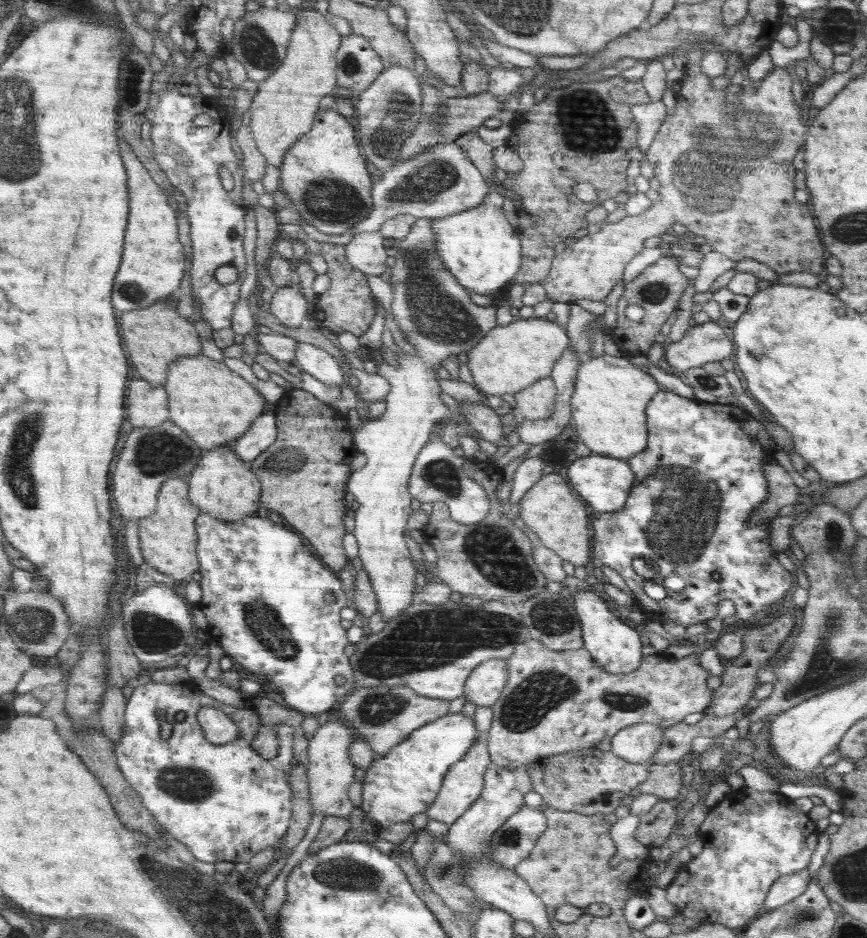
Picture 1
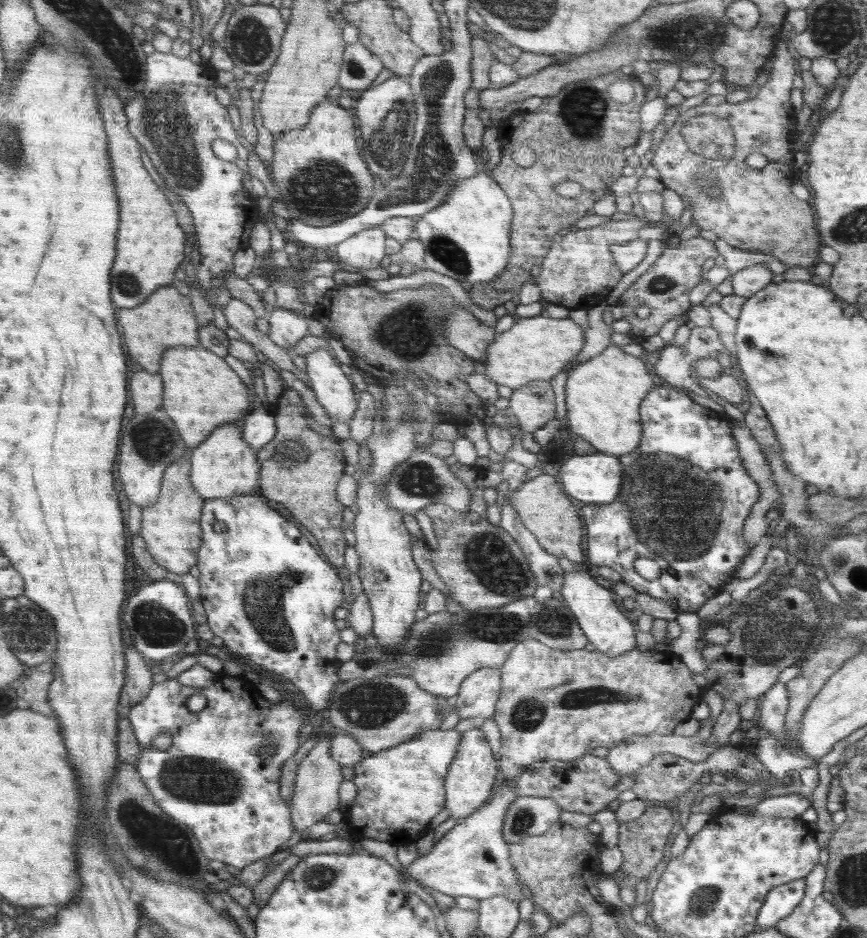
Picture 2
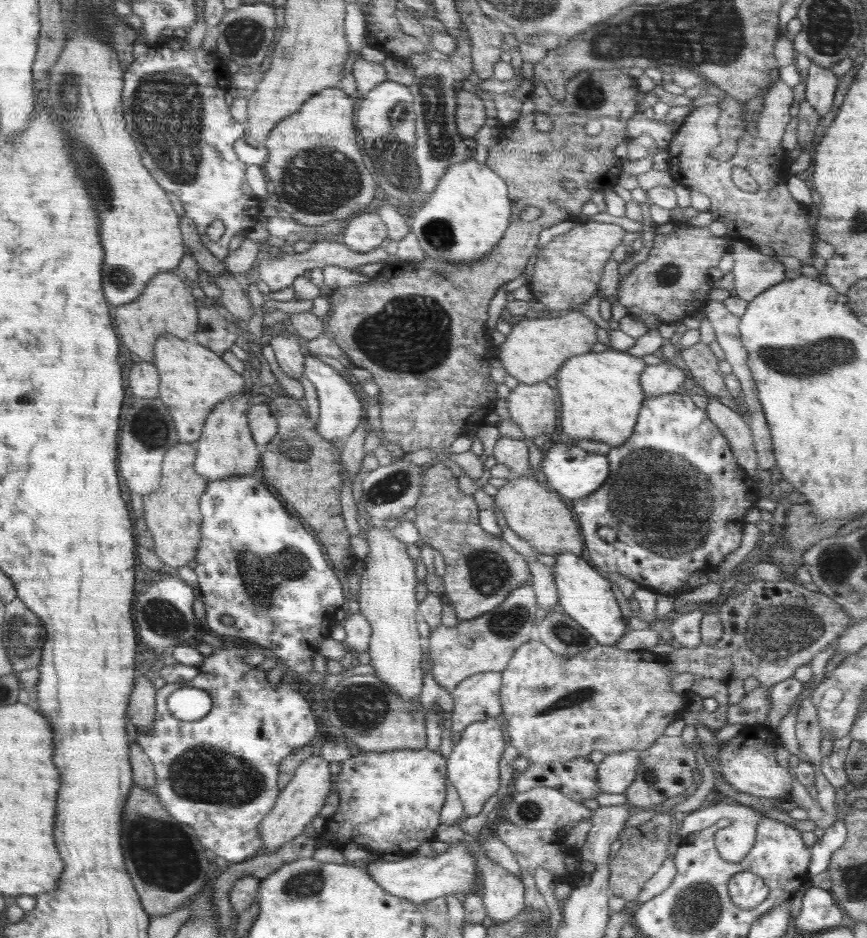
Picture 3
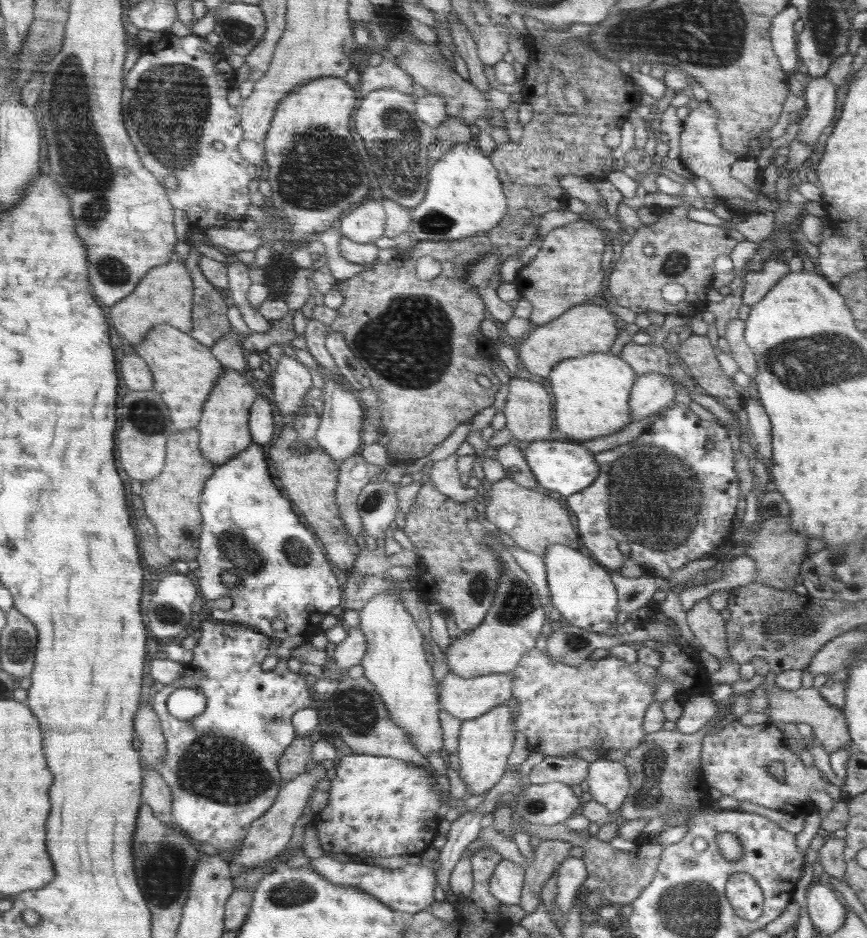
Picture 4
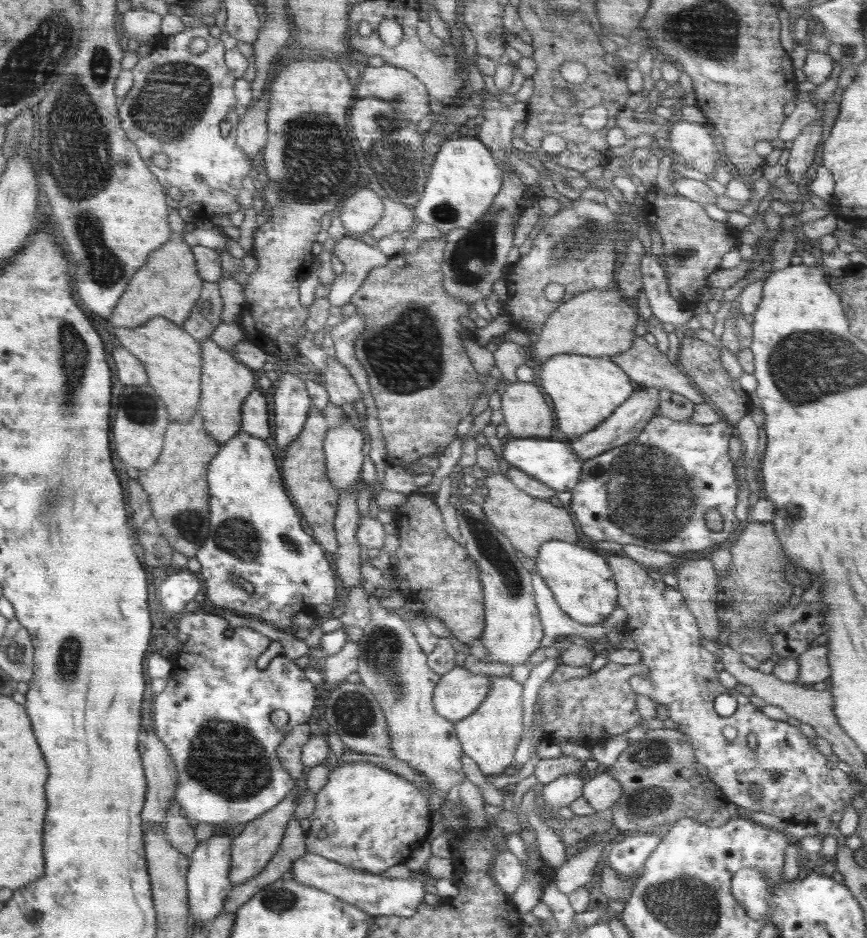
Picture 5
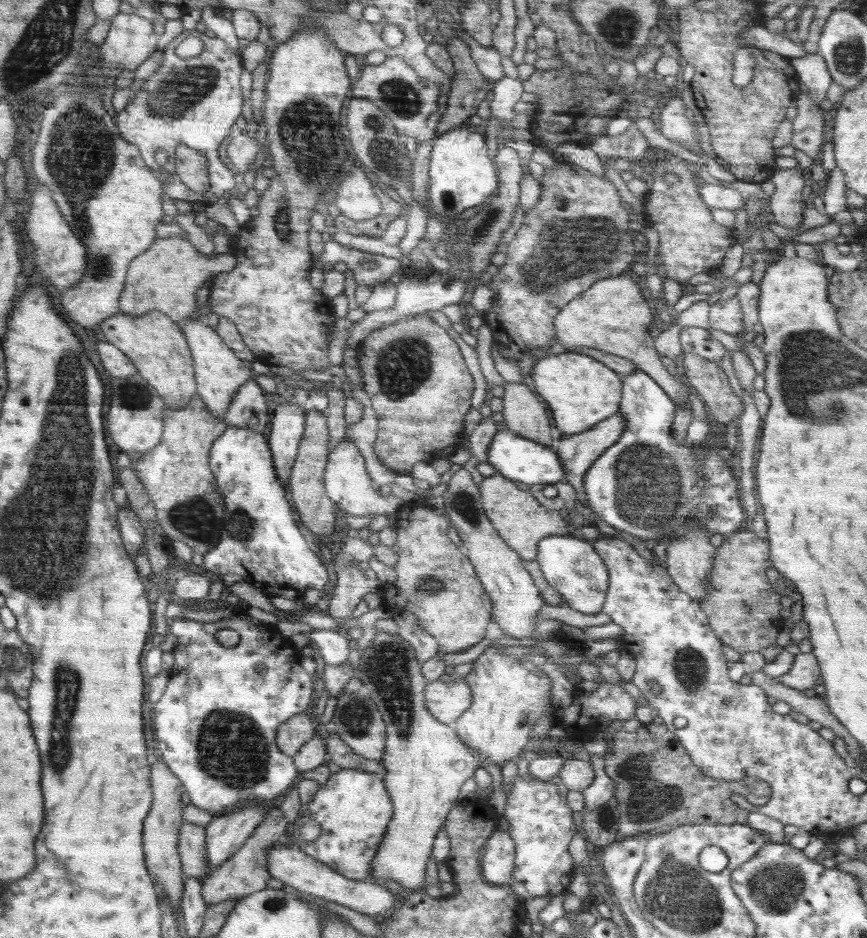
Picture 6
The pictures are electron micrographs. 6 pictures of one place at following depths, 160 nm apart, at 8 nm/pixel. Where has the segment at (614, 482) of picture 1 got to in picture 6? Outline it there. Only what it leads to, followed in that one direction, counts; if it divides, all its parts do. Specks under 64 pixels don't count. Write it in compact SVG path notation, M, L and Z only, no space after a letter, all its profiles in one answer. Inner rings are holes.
M503 426L494 436L492 446L488 448L486 463L496 469L497 475L501 475L512 482L524 482L529 485L554 485L560 481L568 481L567 468L565 468L565 464L555 447L546 447L544 444L523 438Z

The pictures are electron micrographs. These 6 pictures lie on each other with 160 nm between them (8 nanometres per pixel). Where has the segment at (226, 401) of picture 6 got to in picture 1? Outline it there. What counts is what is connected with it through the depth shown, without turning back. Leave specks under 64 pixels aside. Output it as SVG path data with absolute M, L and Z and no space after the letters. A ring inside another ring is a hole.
M220 446L220 448L210 449L208 453L200 458L192 477L186 480L190 484L190 499L195 506L200 508L214 518L221 521L234 522L241 518L250 517L260 508L260 481L259 477L251 471L250 465L244 463L243 459L239 458L232 446Z

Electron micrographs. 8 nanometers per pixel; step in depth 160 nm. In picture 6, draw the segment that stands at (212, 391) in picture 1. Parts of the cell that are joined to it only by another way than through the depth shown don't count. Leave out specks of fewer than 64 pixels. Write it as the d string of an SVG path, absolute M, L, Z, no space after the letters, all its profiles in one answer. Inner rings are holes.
M160 311L144 313L135 317L124 313L116 313L100 324L104 340L114 343L138 367L142 378L148 378L170 410L183 409L197 394L194 361L183 331L168 315Z

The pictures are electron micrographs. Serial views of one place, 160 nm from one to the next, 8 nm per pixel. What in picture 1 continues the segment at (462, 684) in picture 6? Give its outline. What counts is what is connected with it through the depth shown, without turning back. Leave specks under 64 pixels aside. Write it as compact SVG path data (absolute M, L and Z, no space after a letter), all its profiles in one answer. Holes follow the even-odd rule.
M492 659L479 664L465 682L465 702L472 702L476 707L492 707L506 684L507 670L505 660Z

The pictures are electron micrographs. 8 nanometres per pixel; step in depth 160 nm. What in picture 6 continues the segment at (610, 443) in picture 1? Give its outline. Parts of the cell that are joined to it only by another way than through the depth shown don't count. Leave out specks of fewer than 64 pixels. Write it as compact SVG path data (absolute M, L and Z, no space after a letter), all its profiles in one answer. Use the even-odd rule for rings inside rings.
M574 350L552 356L541 355L531 377L536 392L544 398L544 402L547 402L552 409L556 431L564 436L584 433L595 425L599 425L599 422L606 421L608 417L619 412L623 392L622 376L600 362L599 359L592 358L591 355L578 354Z

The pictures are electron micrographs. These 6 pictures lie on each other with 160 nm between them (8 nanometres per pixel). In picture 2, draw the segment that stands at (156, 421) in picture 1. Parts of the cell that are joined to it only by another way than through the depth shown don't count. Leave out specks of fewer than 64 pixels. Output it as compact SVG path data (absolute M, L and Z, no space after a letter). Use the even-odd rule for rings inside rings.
M138 367L135 368L131 378L131 395L134 400L134 410L138 414L142 412L148 414L158 410L162 402L162 392L164 392L163 380L159 373L150 374L148 371Z

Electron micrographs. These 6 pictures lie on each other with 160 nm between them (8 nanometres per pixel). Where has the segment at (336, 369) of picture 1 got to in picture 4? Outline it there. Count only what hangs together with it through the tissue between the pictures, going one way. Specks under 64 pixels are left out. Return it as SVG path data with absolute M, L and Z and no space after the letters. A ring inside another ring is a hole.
M291 347L297 358L304 365L312 368L312 370L318 370L324 378L324 393L323 411L320 413L320 425L316 431L315 440L318 445L322 447L328 455L332 456L332 459L336 462L342 463L346 459L356 455L358 448L360 448L360 428L362 428L362 418L364 418L364 410L358 402L358 396L350 390L344 390L340 384L336 384L334 380L328 378L328 372L319 365L317 360L309 353L308 349L295 349Z

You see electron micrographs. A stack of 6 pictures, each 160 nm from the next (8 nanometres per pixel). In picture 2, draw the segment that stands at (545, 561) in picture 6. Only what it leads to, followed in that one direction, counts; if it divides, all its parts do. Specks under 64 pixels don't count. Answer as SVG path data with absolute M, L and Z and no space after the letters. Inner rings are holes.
M582 571L566 573L558 596L565 600L568 608L572 611L576 622L589 640L591 648L618 657L630 652L636 646L634 626L632 626L632 622L628 618L622 616L618 606L614 604L610 589L606 590L600 584L596 584L587 573Z

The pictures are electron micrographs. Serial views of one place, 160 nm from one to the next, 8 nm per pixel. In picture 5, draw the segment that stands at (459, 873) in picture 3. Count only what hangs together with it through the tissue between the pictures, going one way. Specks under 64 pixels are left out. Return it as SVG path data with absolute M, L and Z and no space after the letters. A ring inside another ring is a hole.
M308 852L292 863L291 872L292 878L296 882L302 882L306 886L314 886L318 890L336 895L336 898L352 903L353 906L367 911L376 918L380 916L405 918L414 916L418 913L419 906L422 905L425 892L422 883L424 873L412 874L407 879L389 879L380 873L372 874L368 870L356 870L355 867L344 866L343 863L324 858L323 855Z

